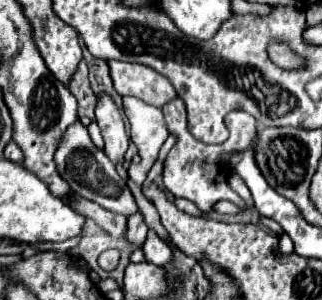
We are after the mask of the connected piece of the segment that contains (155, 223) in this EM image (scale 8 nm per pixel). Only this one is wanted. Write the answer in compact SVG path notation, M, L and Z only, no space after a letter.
M130 179L127 182L127 185L130 187L130 190L136 200L139 210L143 213L145 217L145 222L147 226L155 231L165 243L171 243L171 237L167 233L167 229L163 227L160 216L154 207L154 205L143 195L142 189L140 186L137 186Z

